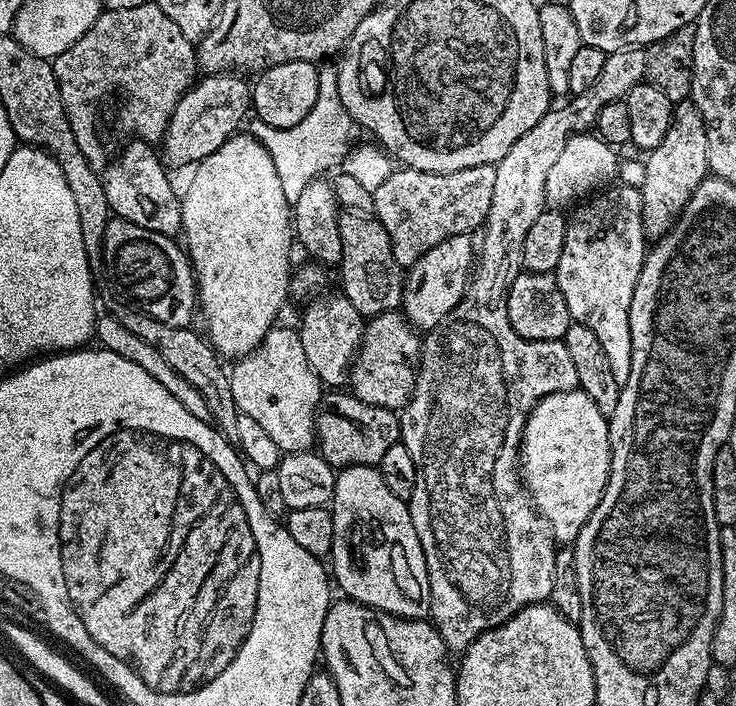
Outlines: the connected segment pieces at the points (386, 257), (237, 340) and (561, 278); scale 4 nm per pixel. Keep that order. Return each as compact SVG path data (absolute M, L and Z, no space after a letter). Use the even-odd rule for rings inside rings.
M341 215L342 258L338 265L339 291L350 302L350 306L354 306L354 310L358 310L365 318L383 312L395 312L403 305L406 275L405 269L394 258L390 234L379 220L368 216Z
M251 134L230 137L214 154L195 165L192 181L180 196L182 237L186 255L192 261L198 287L198 308L208 327L206 339L221 357L249 356L277 323L280 311L294 284L292 268L292 209L282 190L282 178L274 166L274 158L261 140Z
M625 184L609 186L593 195L587 202L581 203L571 215L567 217L562 258L558 258L554 275L562 290L562 298L566 298L566 310L575 323L594 330L598 342L602 342L602 350L606 350L610 370L614 373L614 382L622 385L626 378L630 378L632 361L630 298L634 298L634 286L638 282L638 274L642 270L646 255L646 237L642 226L642 194L639 188L631 188Z

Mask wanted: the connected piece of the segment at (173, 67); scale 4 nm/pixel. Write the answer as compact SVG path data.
M155 2L101 11L94 26L90 26L90 30L86 30L86 34L70 46L70 50L51 61L51 65L62 94L62 106L66 110L70 130L74 130L74 138L82 154L86 154L86 162L97 170L107 168L121 151L122 145L133 138L145 144L159 145L168 133L168 124L178 102L193 87L198 76L193 41L188 40L186 34L182 34L182 30L166 18L166 14L162 14Z

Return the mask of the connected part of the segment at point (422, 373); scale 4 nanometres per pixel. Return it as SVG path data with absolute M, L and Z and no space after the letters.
M643 47L623 48L617 52L609 52L606 55L606 66L602 66L602 74L590 86L590 90L582 90L582 94L572 96L559 108L553 107L502 158L496 165L494 174L494 202L490 202L488 219L482 225L484 237L478 240L478 259L474 264L474 271L468 281L468 289L464 292L464 297L458 302L450 314L436 328L427 329L426 335L422 340L420 350L420 366L416 369L416 385L412 391L412 397L404 405L399 413L400 418L400 440L410 450L410 458L414 458L414 470L416 471L416 481L414 482L414 494L406 501L410 510L410 518L414 522L414 530L418 530L418 542L422 542L422 554L426 558L426 574L430 582L430 602L432 611L430 613L431 623L435 624L440 631L442 642L446 642L449 653L463 654L468 647L479 638L486 630L496 628L499 624L504 624L514 614L518 614L526 606L531 604L543 604L552 595L554 578L556 577L556 554L558 545L552 538L552 530L544 520L544 517L536 511L536 505L532 503L532 497L528 494L528 489L524 487L520 463L520 439L524 437L524 427L528 422L528 416L534 410L536 403L542 398L546 398L555 392L569 392L580 387L578 374L574 370L574 361L570 358L570 350L566 350L563 340L527 340L522 338L510 326L510 314L508 313L508 291L514 282L514 278L520 275L522 265L520 262L520 251L522 242L526 242L526 233L530 226L534 226L534 221L538 214L546 211L546 178L549 177L550 170L553 169L554 162L561 156L562 150L566 147L569 136L587 133L595 129L596 119L600 115L604 106L611 103L623 101L634 90L634 86L645 83L647 54Z

